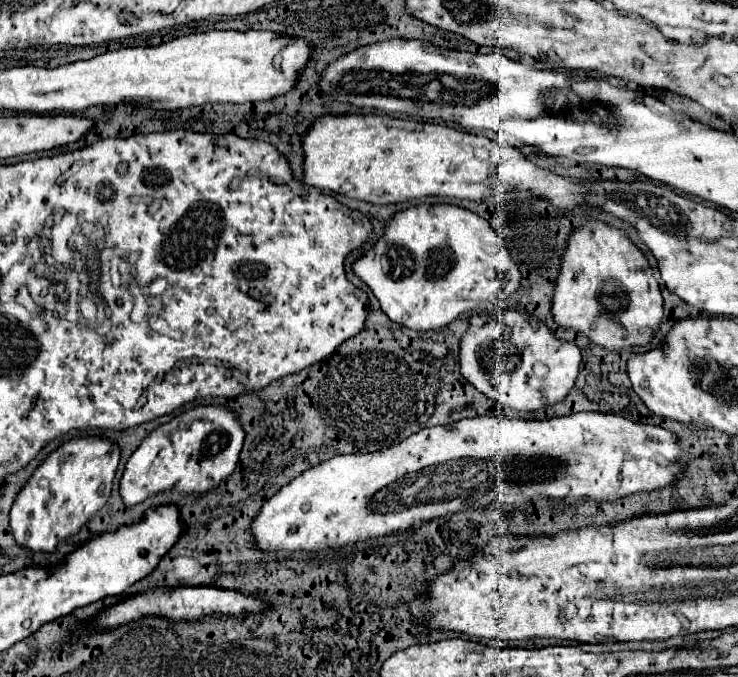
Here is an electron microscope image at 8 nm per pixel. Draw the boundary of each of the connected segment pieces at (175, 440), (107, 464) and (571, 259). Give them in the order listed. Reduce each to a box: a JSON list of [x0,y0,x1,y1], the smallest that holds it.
[[121,406,245,506],[9,436,119,552],[551,220,663,350]]

